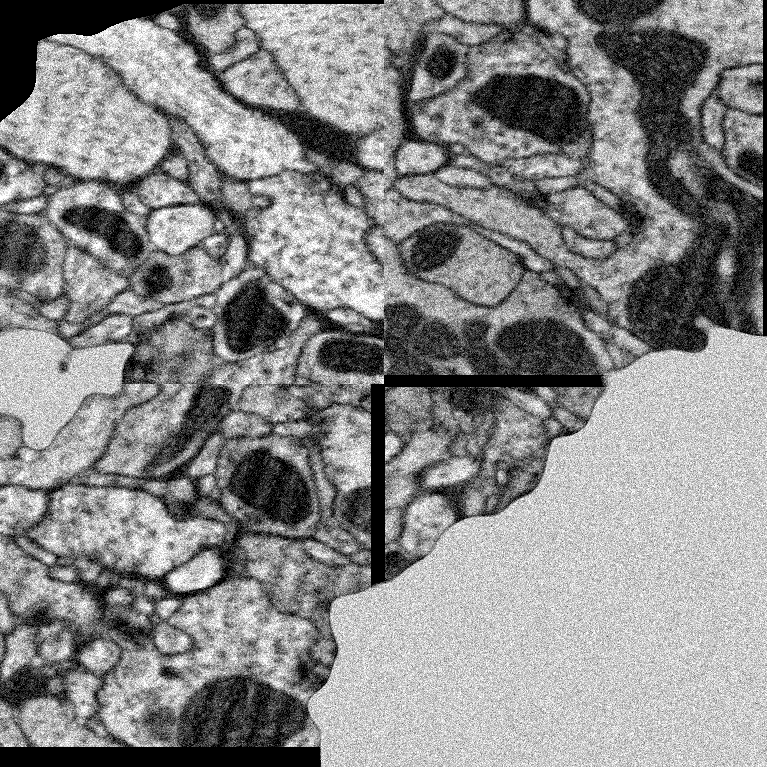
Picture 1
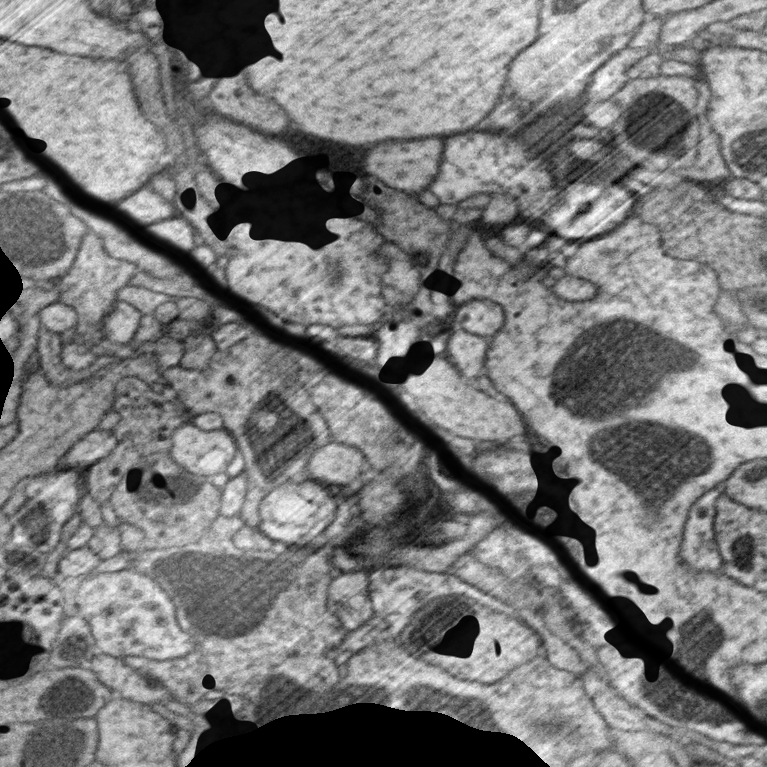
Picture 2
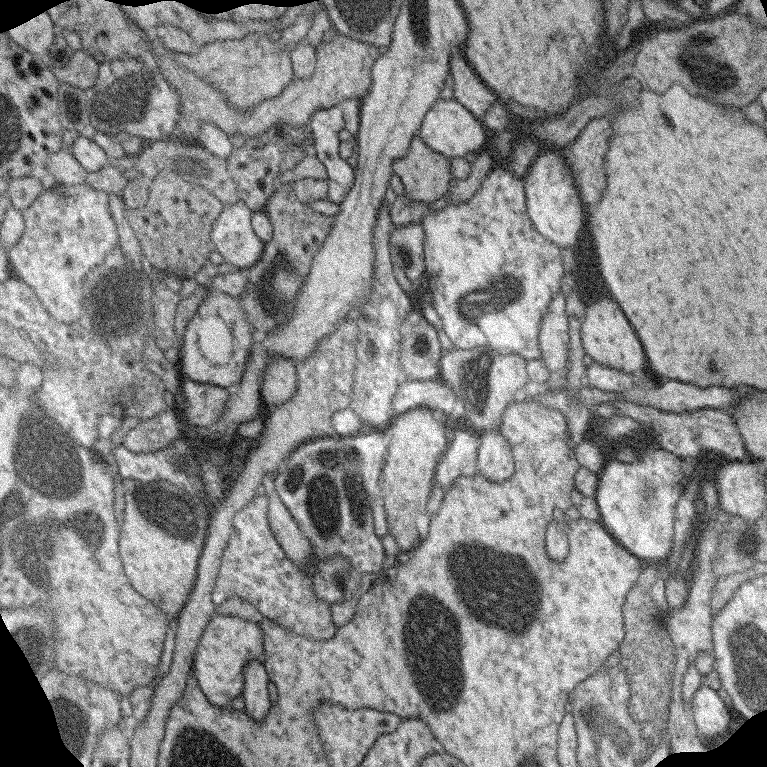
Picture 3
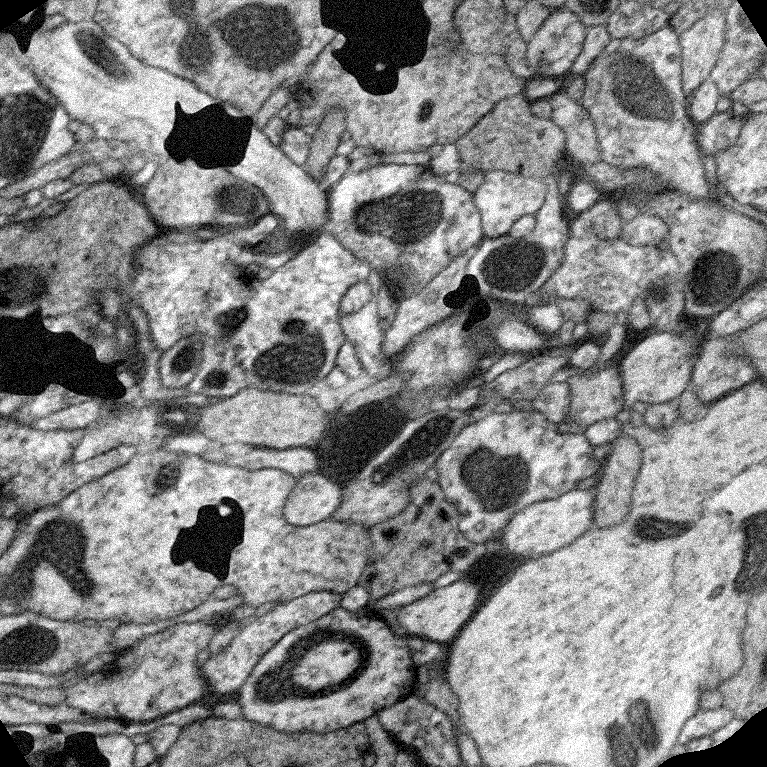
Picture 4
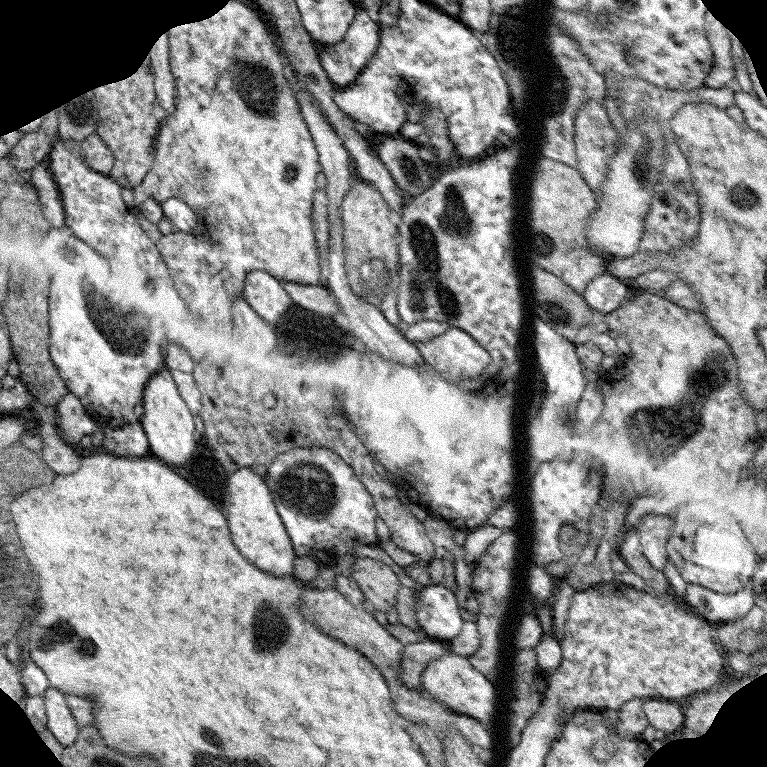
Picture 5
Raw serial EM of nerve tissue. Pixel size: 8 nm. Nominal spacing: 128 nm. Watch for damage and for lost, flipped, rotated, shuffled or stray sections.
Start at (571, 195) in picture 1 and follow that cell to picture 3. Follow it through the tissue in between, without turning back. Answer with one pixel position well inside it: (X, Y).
(254, 694)

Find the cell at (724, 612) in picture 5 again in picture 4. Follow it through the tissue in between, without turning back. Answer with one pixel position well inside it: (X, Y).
(595, 38)

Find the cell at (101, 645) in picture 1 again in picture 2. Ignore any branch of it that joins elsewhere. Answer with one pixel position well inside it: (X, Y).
(480, 318)

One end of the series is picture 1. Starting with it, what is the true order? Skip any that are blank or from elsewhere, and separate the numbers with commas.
1, 2, 3, 4, 5

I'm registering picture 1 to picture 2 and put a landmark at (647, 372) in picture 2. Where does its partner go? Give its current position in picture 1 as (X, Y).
(256, 727)

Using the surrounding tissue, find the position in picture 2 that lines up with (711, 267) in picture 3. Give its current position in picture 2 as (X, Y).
(392, 43)

